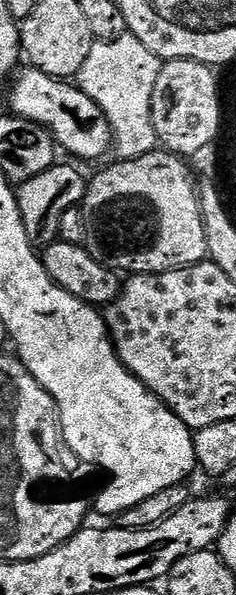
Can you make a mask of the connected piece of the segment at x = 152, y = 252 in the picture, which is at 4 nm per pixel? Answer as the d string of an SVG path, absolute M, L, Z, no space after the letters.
M157 150L150 154L142 154L142 158L134 158L133 160L117 159L116 164L112 164L109 168L104 168L96 177L87 181L84 189L84 199L79 205L80 213L84 219L86 226L86 238L84 244L88 249L88 253L98 262L102 262L108 268L117 274L139 274L142 272L169 272L175 268L189 268L191 264L205 263L208 256L208 247L206 246L206 226L202 218L202 210L200 209L200 194L198 191L197 177L192 177L192 172L187 168L185 161L181 157L175 156L173 152L167 150Z

